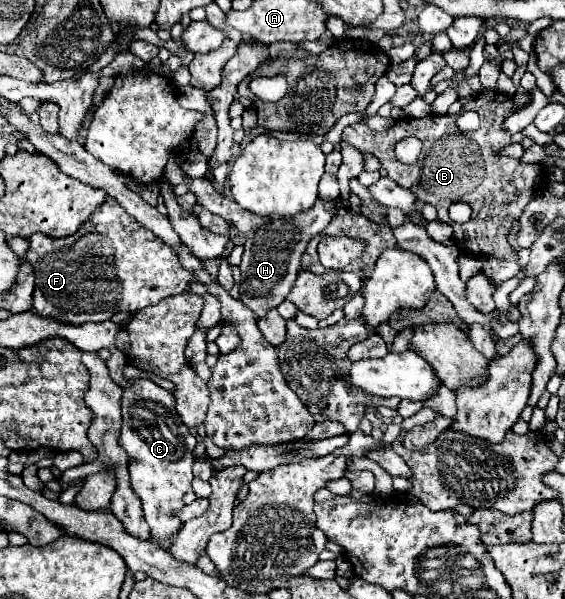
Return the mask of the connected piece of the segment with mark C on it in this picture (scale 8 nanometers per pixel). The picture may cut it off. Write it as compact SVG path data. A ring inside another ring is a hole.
M134 380L132 384L134 386L124 390L122 398L124 426L120 432L120 446L128 452L130 486L142 502L144 518L150 524L150 534L152 538L164 542L182 526L182 520L174 514L184 506L182 496L192 490L192 450L196 446L196 438L178 416L174 394L166 392L152 380Z

